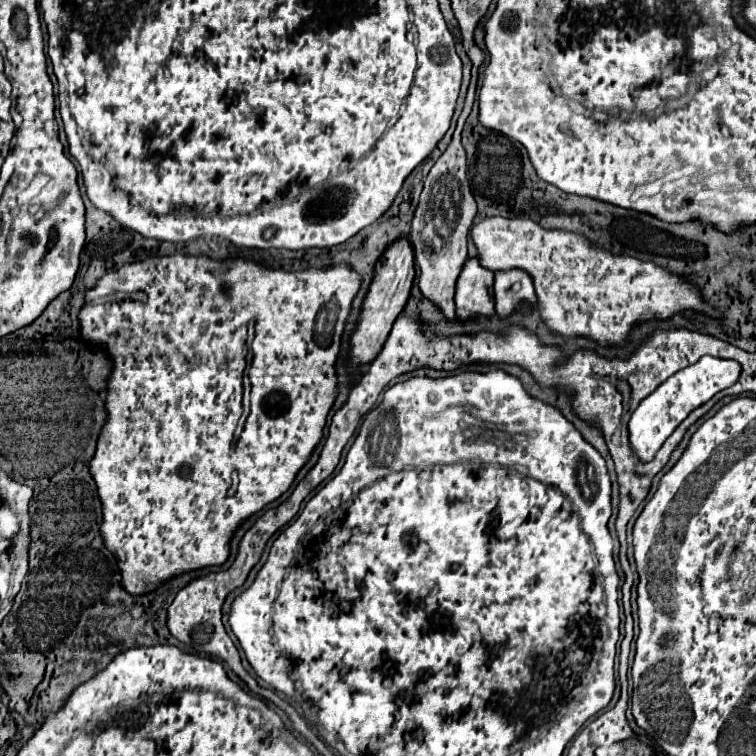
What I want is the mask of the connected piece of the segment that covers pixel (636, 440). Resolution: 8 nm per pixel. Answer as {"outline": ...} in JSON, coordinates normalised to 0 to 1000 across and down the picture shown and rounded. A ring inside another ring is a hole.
{"outline":[[[929,472],[923,480],[902,488],[899,493],[881,501],[865,520],[860,520],[844,541],[836,546],[831,560],[833,567],[833,589],[847,604],[847,610],[862,610],[876,586],[889,575],[889,570],[926,536],[939,530],[950,517],[971,509],[979,496],[979,483],[974,478]]]}

